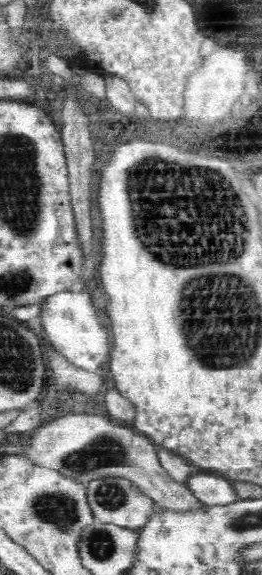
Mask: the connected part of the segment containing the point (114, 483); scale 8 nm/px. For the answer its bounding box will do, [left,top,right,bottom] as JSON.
[87,478,156,530]

